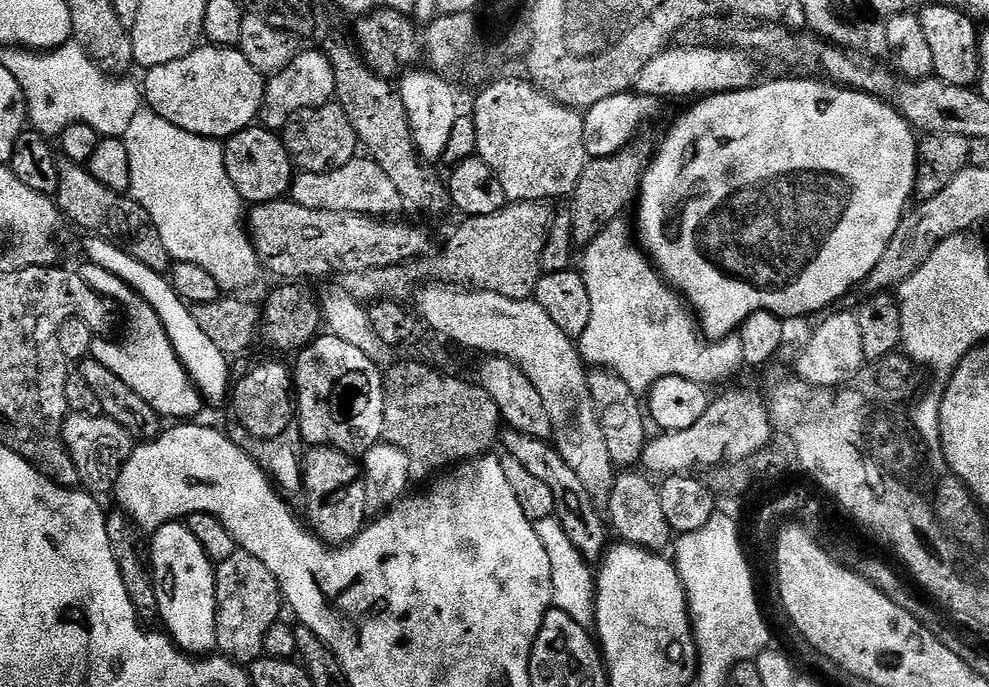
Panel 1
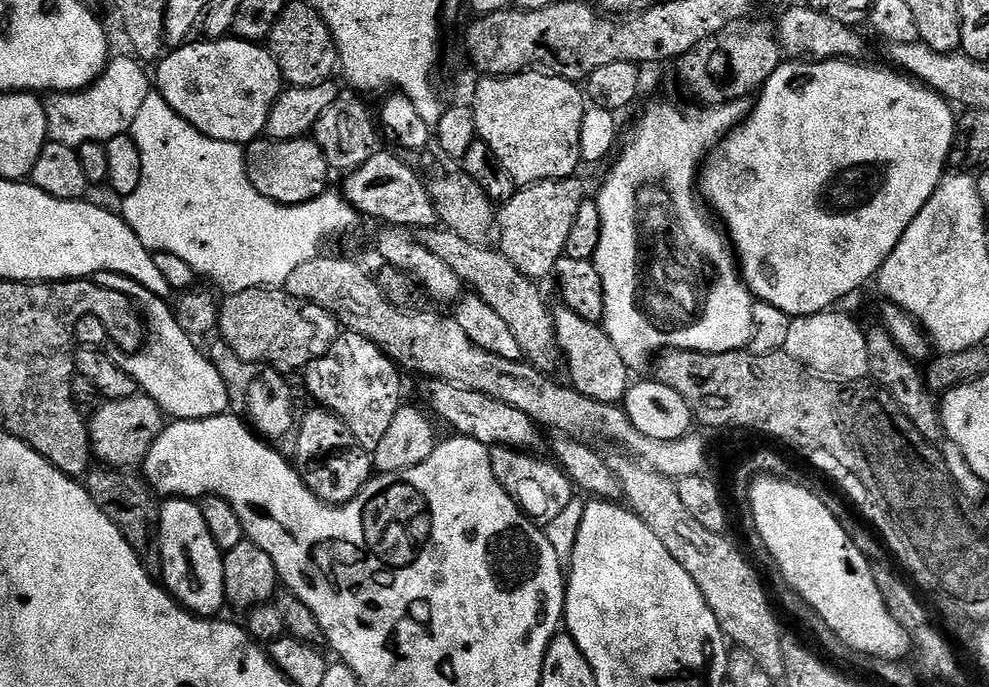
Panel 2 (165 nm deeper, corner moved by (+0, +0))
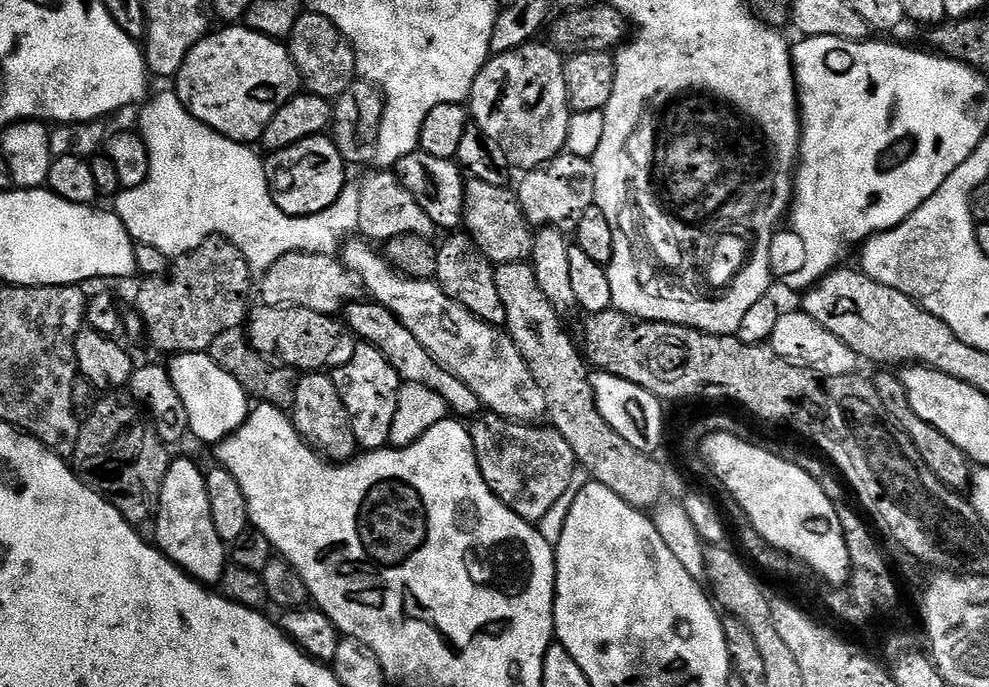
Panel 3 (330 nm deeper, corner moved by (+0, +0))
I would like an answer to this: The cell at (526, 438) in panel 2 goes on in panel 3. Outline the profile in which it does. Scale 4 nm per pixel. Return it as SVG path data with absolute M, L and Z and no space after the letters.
M375 302L364 303L349 307L346 312L346 327L357 341L374 346L374 350L378 350L378 354L382 354L382 358L386 358L386 362L394 366L403 383L426 386L426 390L434 390L434 394L441 396L442 402L446 402L457 417L476 418L481 415L482 405L478 394L474 394L474 390L470 390L466 382L462 382L438 364L426 350L426 346L422 346L422 342L418 342L418 338L414 338L414 334L410 334L410 330L406 330L406 326L402 326L402 322L398 322L398 318L390 310L386 310L386 306Z

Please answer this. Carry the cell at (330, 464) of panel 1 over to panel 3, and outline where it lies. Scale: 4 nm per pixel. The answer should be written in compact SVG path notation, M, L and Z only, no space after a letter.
M317 371L299 377L290 419L296 427L297 434L325 460L342 464L357 455L358 445L350 422L350 414L338 394L338 386L332 381L331 375Z

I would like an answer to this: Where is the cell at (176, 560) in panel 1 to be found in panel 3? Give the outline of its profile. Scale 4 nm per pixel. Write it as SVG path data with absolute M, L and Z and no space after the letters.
M173 459L169 463L168 473L162 482L154 544L197 584L216 586L221 583L224 570L230 564L230 552L222 538L218 538L218 530L214 530L204 477L202 468L200 472L199 466L192 460Z

